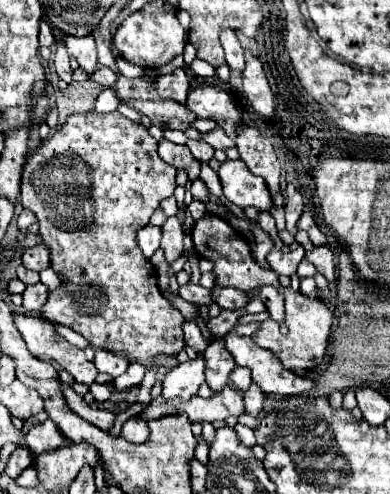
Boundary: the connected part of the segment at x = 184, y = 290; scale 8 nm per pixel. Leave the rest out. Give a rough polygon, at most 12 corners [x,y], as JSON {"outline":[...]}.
{"outline":[[180,285],[178,295],[196,305],[210,305],[210,291],[192,285]]}

